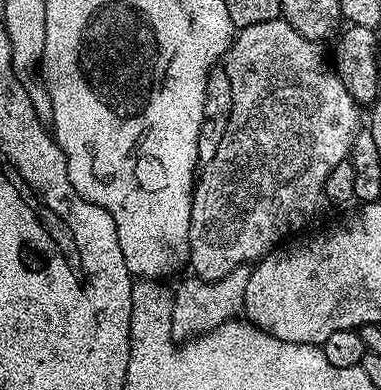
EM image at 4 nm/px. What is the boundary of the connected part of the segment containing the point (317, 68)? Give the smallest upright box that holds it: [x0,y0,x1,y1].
[188,17,359,282]

